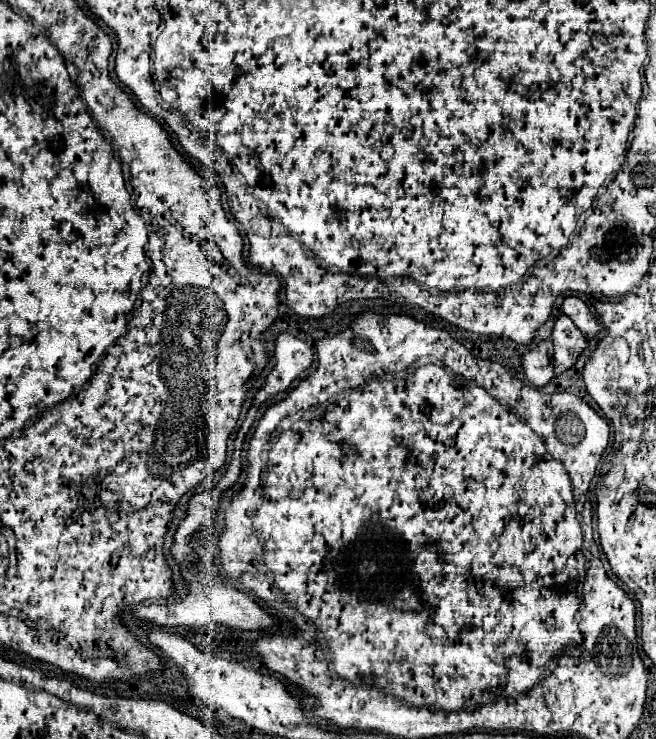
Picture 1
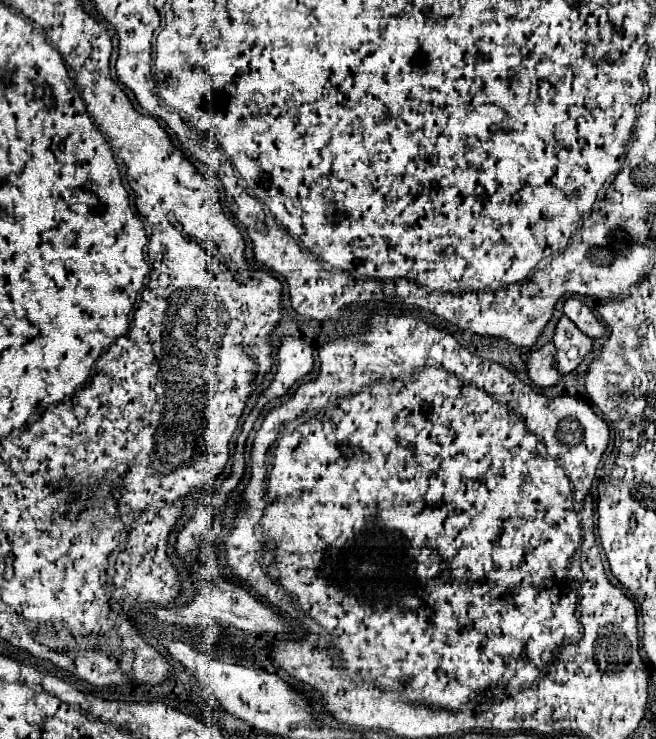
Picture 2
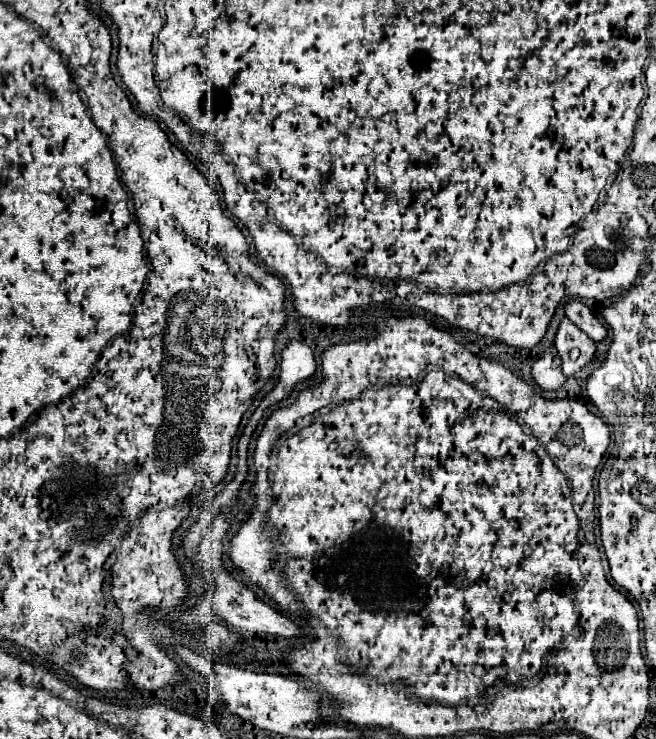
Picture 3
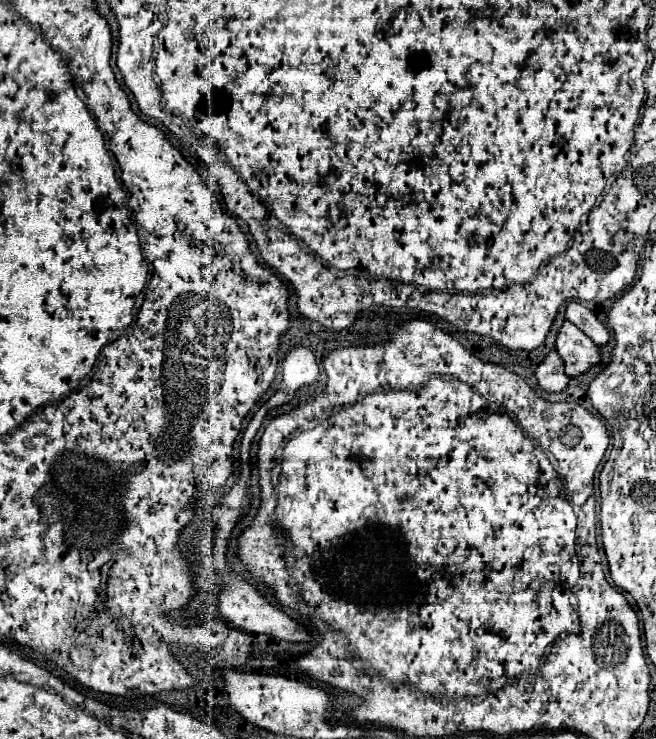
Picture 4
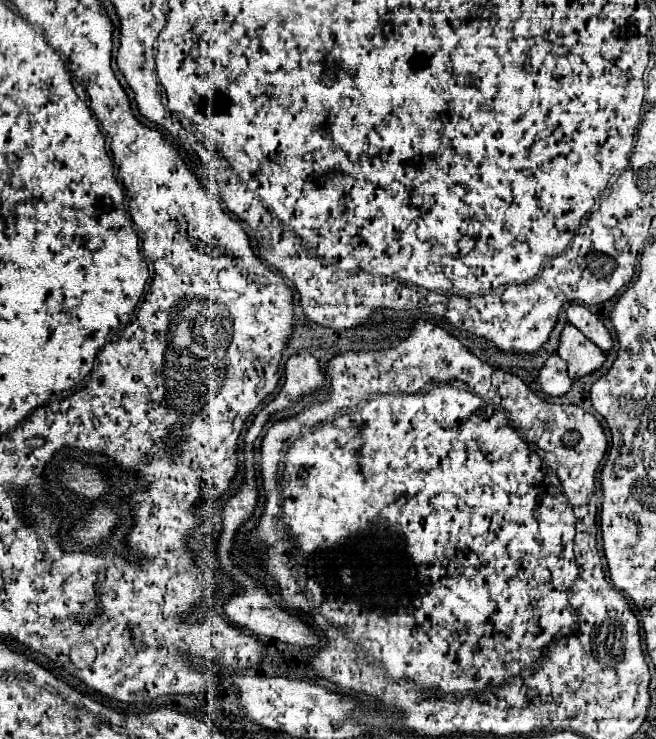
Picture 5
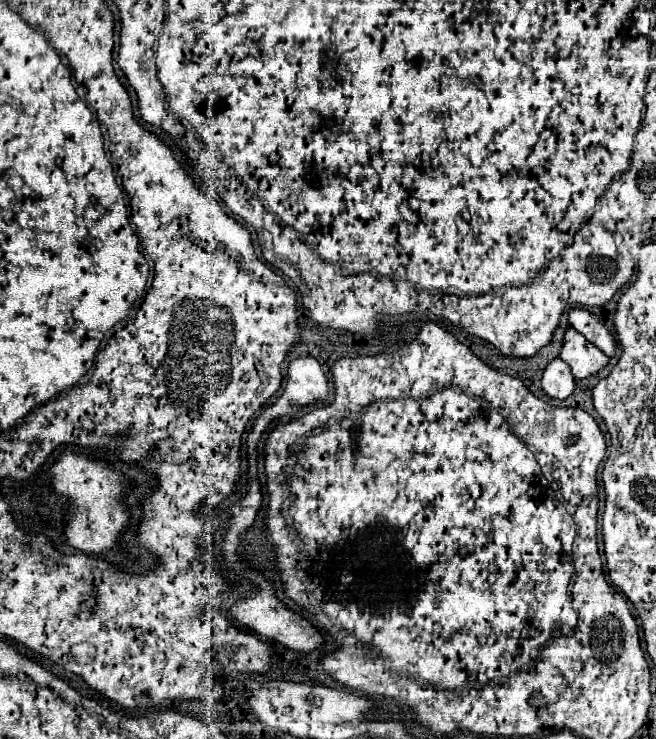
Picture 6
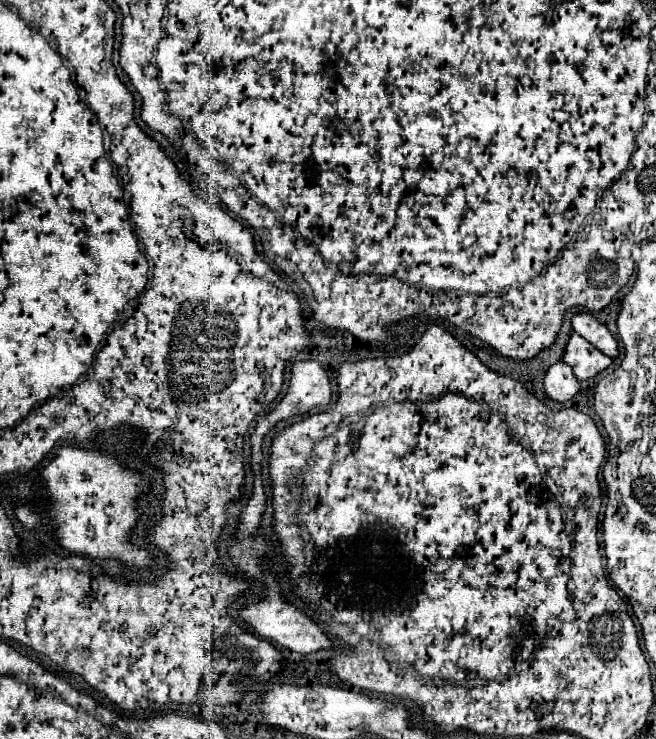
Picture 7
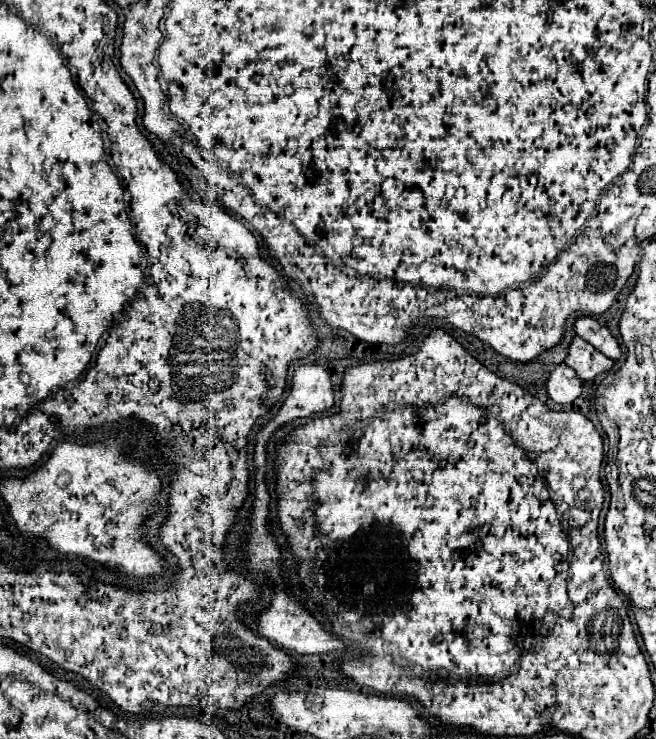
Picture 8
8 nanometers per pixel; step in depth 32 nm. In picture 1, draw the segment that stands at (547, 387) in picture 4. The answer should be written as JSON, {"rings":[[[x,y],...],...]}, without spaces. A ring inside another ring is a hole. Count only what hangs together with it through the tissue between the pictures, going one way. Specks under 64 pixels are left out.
{"rings":[[[546,340],[546,342],[540,342],[536,348],[532,348],[530,352],[526,352],[522,356],[524,374],[534,386],[546,386],[556,378],[554,366],[550,364],[552,362],[552,352],[554,352],[552,342]]]}

